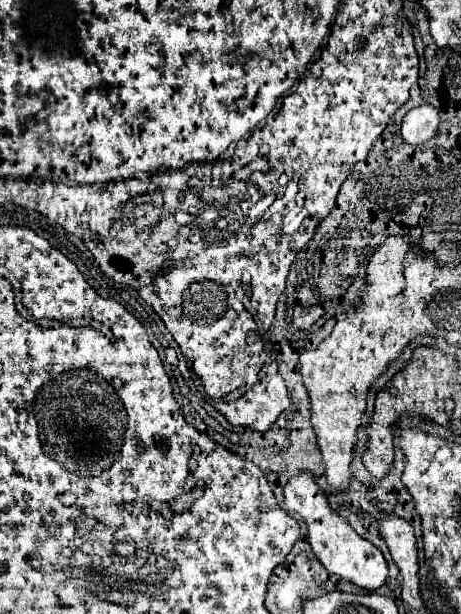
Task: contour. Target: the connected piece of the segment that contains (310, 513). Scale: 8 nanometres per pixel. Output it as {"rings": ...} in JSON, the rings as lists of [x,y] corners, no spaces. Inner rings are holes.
{"rings":[[[304,472],[298,478],[292,478],[290,484],[284,486],[284,498],[286,498],[286,508],[290,512],[300,514],[304,518],[306,528],[308,528],[310,548],[312,548],[314,556],[320,560],[320,564],[330,574],[336,574],[338,578],[348,580],[354,586],[364,588],[368,592],[374,592],[374,590],[378,590],[380,586],[386,584],[386,580],[388,580],[388,566],[386,566],[386,560],[384,560],[382,552],[374,544],[370,544],[368,540],[358,536],[346,524],[346,520],[342,520],[330,508],[330,504],[326,500],[326,494],[318,488],[318,484],[310,476],[310,472],[308,474]]]}

